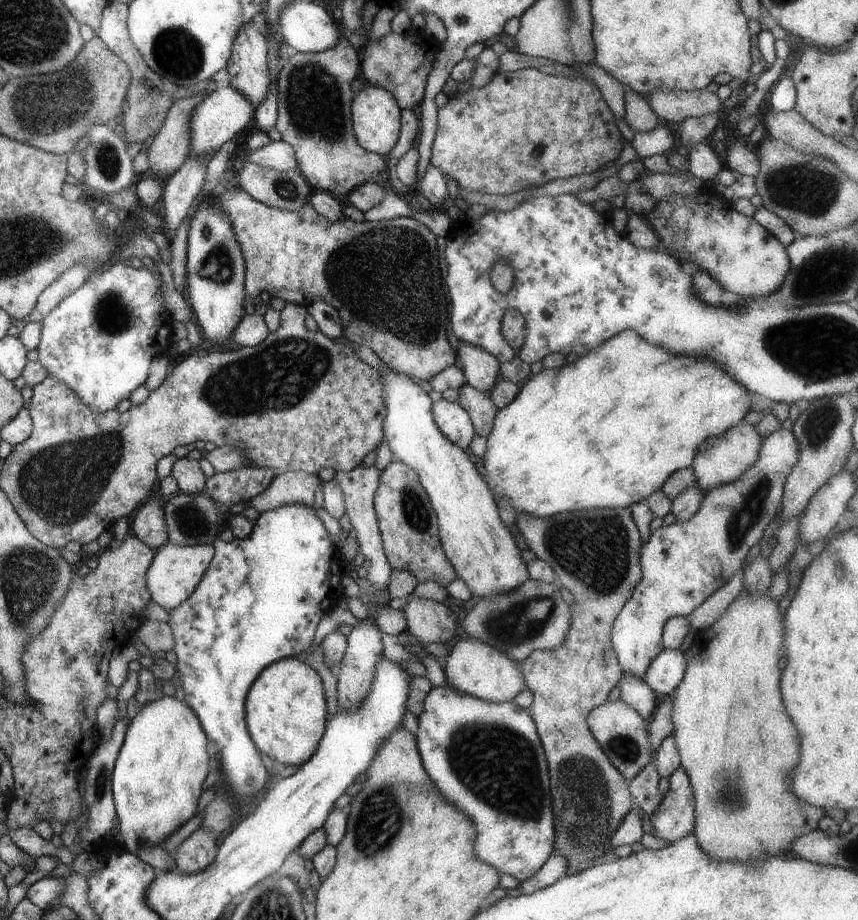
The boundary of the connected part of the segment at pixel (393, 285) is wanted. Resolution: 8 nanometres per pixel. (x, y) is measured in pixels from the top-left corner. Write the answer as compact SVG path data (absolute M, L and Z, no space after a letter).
M244 189L224 190L221 195L214 196L213 201L221 204L224 212L228 214L231 225L233 226L237 241L239 242L244 260L245 260L245 289L248 295L258 300L260 293L266 290L275 300L276 304L294 303L307 307L314 301L328 302L338 310L344 327L343 339L355 344L356 346L368 346L397 373L408 375L418 380L430 380L441 370L450 365L459 363L457 353L452 349L448 341L448 326L451 322L450 300L446 292L446 285L443 280L442 262L438 259L438 241L437 236L432 233L428 226L412 217L396 217L393 219L384 219L381 221L355 221L346 217L332 222L326 217L316 212L316 209L309 201L297 211L286 209L276 209L266 206L257 200L254 200Z

